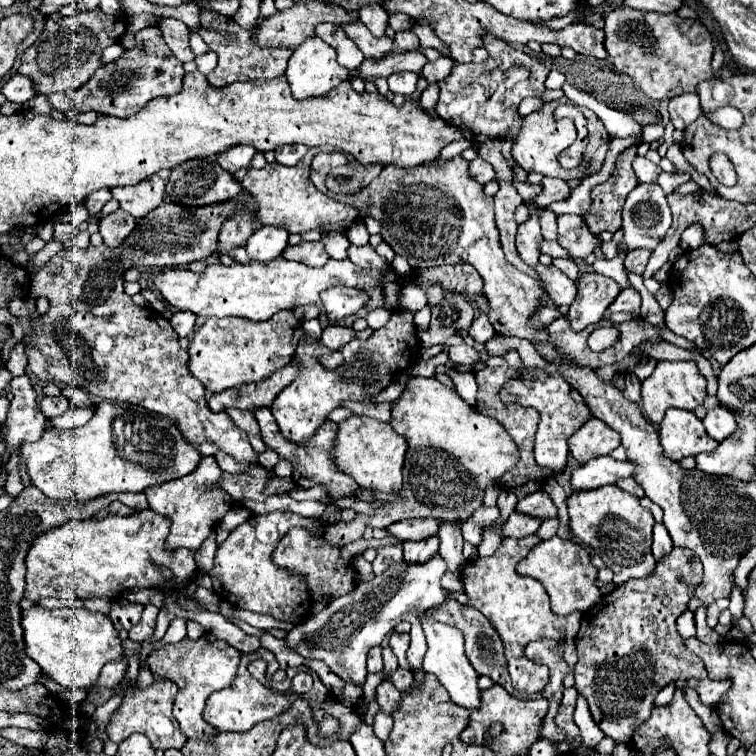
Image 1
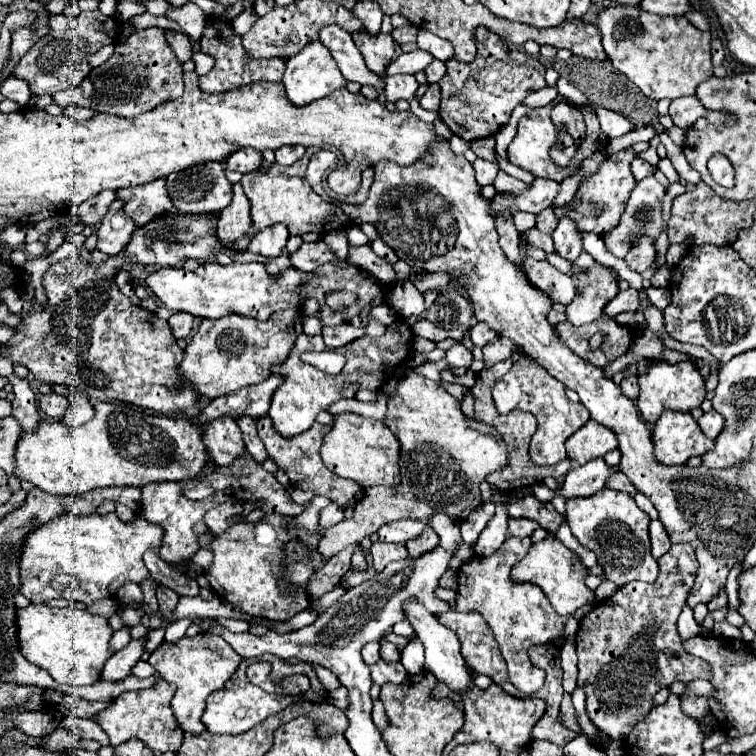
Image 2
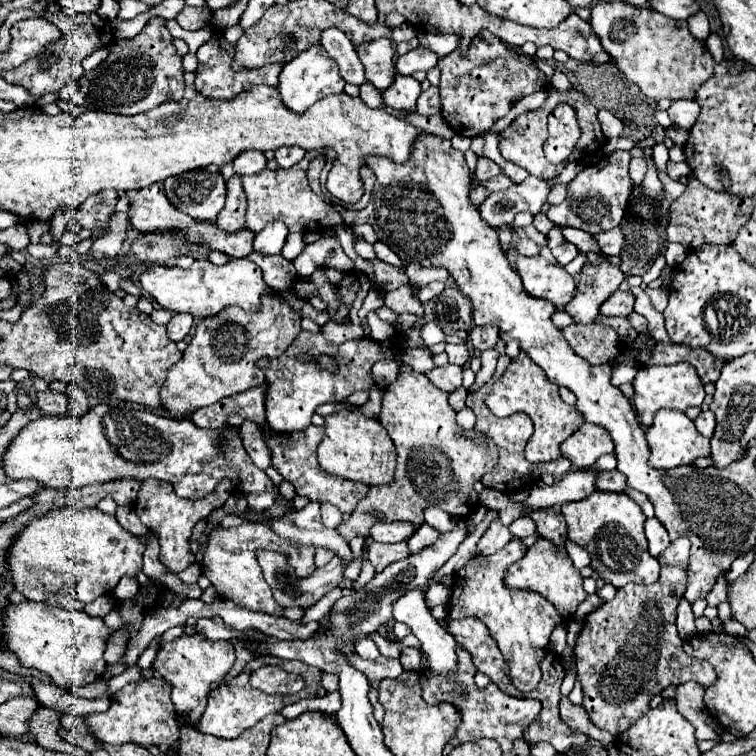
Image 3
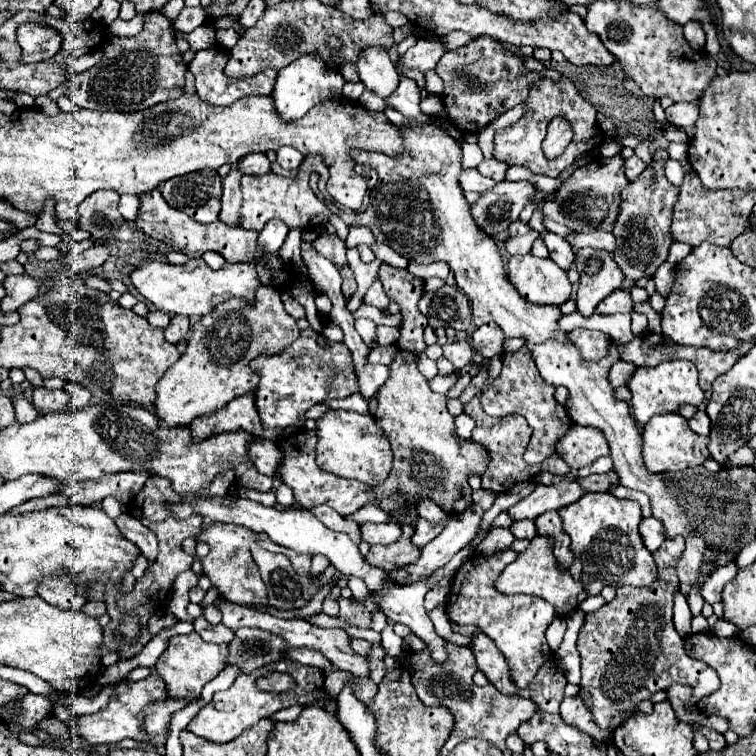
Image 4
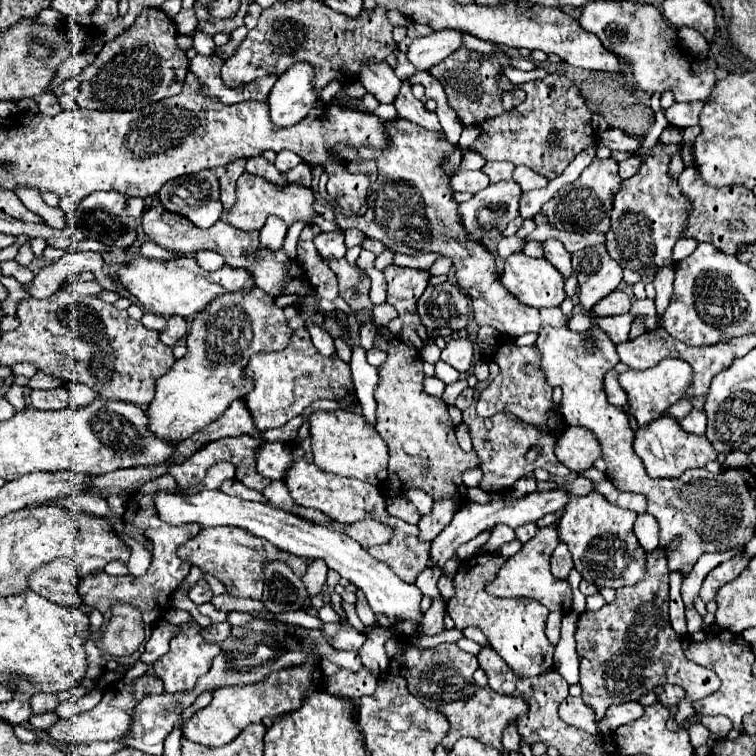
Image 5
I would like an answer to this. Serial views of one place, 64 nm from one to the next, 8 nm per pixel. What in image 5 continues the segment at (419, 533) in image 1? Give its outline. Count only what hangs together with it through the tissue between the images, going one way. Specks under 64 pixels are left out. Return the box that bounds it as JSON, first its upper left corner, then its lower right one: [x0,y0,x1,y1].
[342,520,394,548]

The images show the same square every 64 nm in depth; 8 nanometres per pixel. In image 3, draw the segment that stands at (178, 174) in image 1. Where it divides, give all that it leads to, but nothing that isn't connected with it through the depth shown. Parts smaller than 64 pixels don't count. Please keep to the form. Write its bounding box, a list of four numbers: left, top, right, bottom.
[164,166,226,220]

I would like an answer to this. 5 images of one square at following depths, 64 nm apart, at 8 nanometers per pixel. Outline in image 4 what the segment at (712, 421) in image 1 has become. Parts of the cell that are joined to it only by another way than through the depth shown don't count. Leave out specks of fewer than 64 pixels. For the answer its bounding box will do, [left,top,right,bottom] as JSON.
[688,410,710,436]

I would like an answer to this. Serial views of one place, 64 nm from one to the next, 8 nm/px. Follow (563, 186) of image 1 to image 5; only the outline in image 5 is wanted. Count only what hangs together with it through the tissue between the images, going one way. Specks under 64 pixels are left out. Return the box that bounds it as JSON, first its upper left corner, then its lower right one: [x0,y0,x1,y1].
[460,180,522,242]

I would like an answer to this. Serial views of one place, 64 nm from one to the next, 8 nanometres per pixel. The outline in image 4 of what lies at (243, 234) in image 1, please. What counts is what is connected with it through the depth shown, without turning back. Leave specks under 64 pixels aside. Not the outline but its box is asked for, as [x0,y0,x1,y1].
[218,168,242,228]

